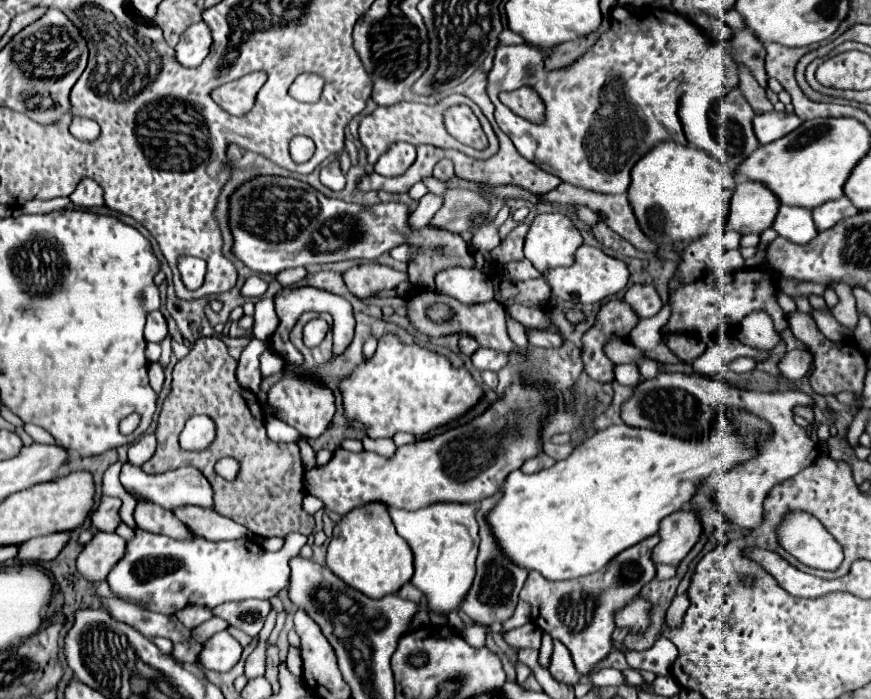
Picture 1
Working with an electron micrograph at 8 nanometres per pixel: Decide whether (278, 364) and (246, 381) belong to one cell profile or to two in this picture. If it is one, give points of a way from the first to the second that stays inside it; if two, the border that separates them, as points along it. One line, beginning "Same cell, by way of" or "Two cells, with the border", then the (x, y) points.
Two cells, with the border (263, 378), (260, 370), (259, 357), (267, 348), (269, 348)

